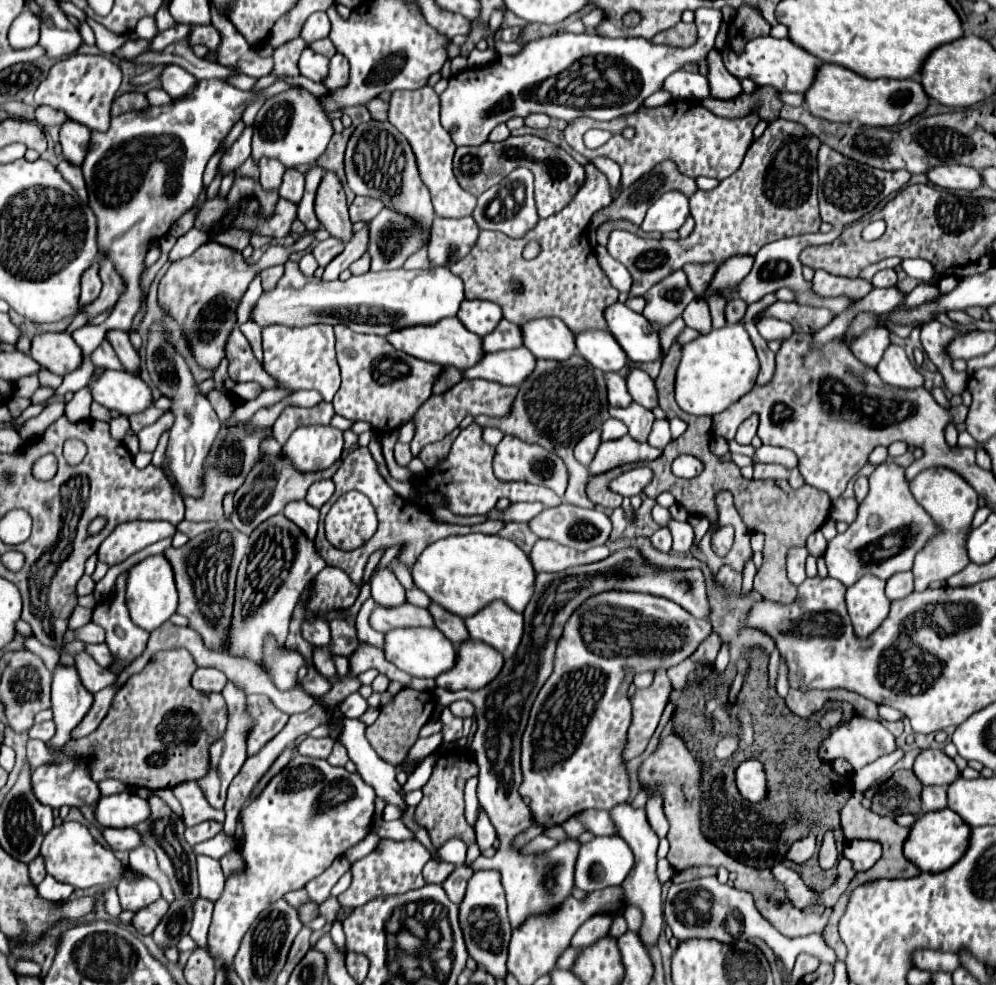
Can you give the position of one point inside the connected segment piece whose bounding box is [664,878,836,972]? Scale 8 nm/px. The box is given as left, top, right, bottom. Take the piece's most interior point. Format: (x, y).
(703, 908)

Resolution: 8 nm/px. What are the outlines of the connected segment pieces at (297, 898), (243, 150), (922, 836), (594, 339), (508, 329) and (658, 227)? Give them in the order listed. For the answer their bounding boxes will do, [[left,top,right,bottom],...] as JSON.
[[284,890,312,910],[220,126,254,174],[904,808,970,872],[576,330,626,372],[482,320,526,352],[642,190,690,232]]

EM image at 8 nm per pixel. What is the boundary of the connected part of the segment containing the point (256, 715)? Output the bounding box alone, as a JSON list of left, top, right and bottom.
[248,694,288,756]

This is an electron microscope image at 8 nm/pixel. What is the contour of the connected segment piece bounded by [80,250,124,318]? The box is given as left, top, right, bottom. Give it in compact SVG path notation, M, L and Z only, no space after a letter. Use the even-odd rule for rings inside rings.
M104 250L98 252L98 264L100 264L98 274L100 274L104 288L102 288L100 296L86 310L80 310L80 312L86 312L90 318L96 318L106 308L112 308L124 292L124 280L118 274L118 270L114 268L114 264L110 262L110 258L104 254Z

